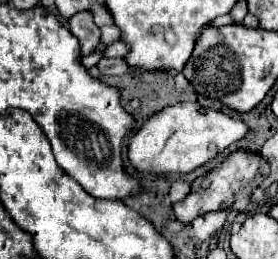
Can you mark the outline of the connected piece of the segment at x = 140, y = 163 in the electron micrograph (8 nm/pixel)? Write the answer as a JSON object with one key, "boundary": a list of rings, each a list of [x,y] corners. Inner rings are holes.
{"boundary":[[[177,103],[155,113],[149,123],[145,123],[129,141],[129,161],[139,171],[151,173],[189,173],[217,153],[227,149],[231,143],[247,135],[247,125],[243,121],[231,119],[219,111],[203,109],[197,103]]]}

